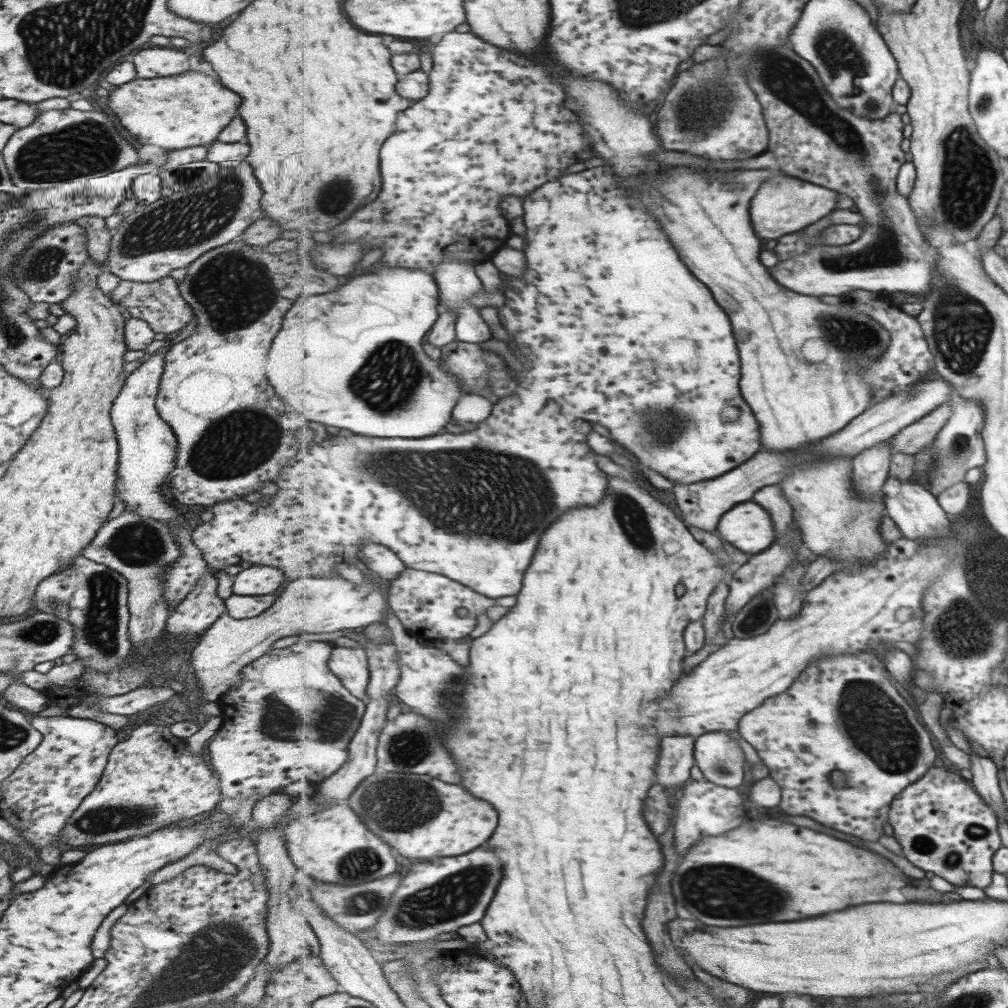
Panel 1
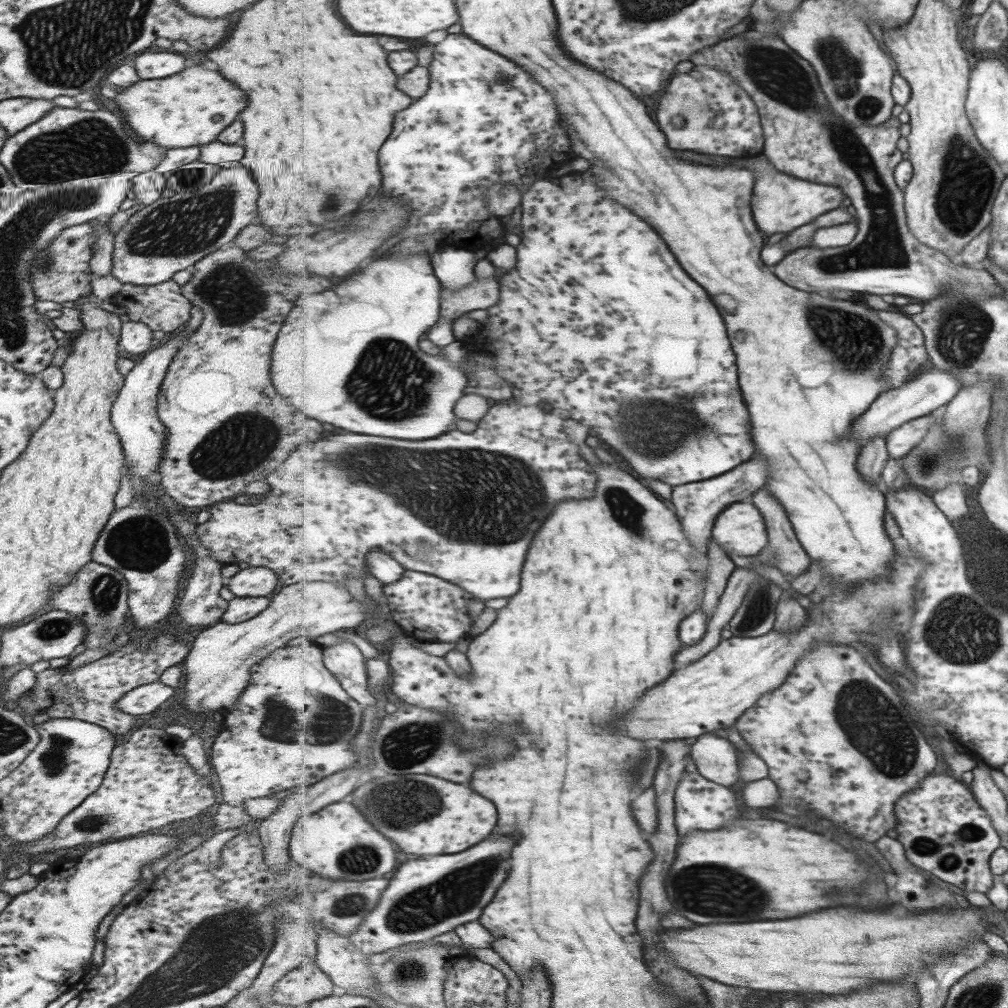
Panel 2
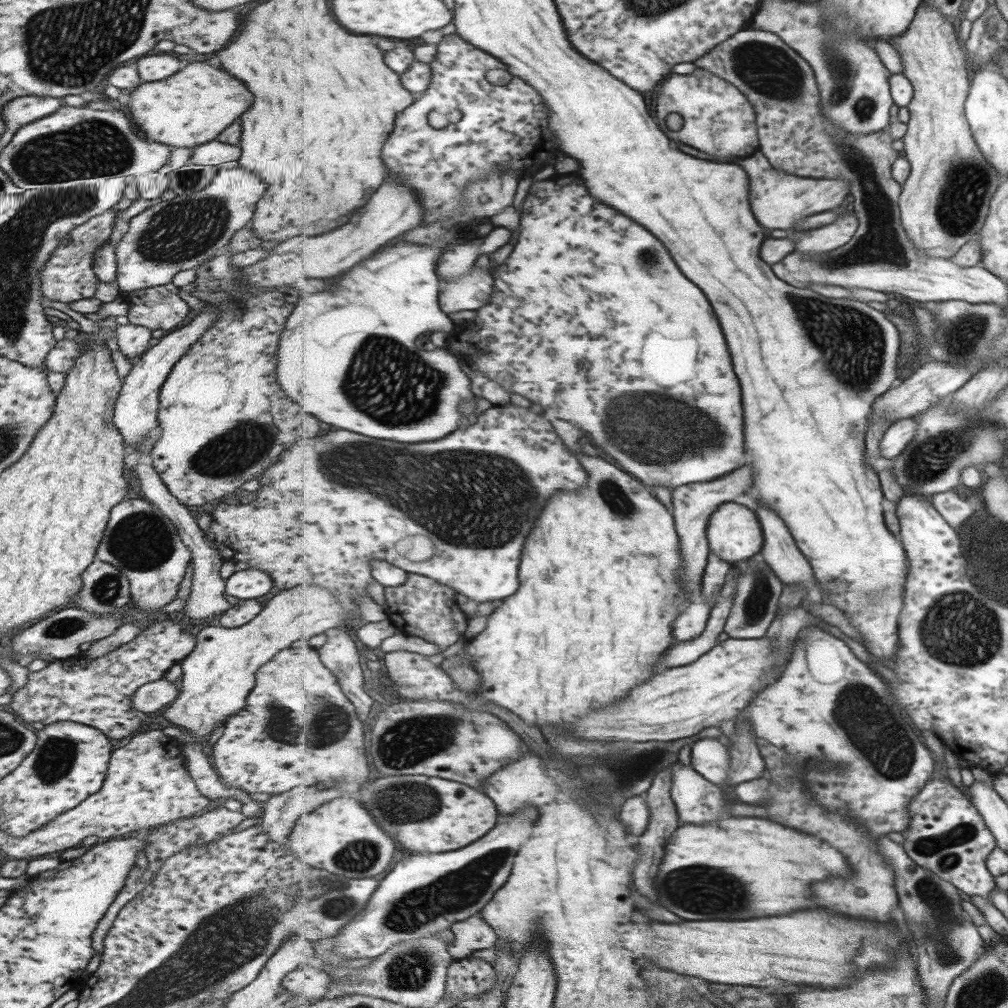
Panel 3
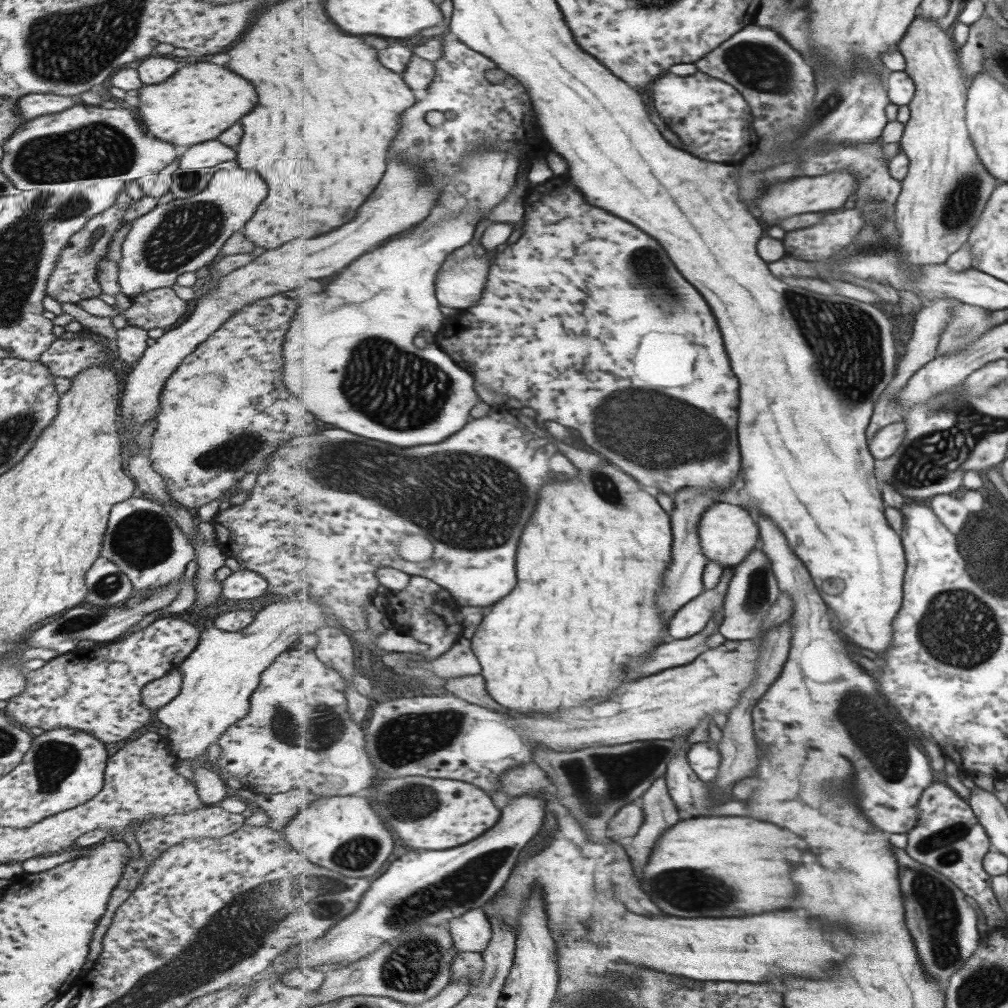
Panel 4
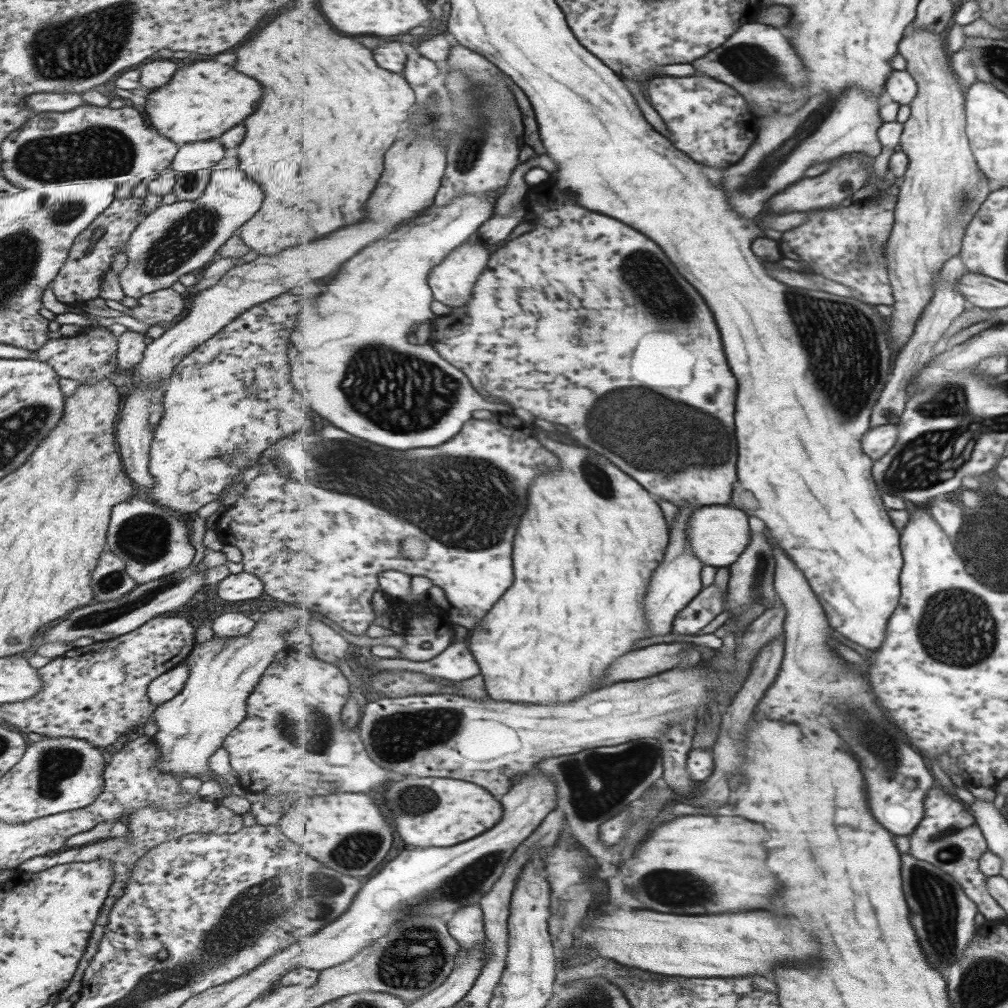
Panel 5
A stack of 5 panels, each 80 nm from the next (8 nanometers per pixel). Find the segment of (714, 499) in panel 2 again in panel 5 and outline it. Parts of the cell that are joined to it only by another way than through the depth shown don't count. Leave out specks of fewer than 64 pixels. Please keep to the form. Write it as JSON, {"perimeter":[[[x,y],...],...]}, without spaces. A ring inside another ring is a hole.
{"perimeter":[[[687,505],[681,508],[681,514],[675,520],[673,532],[671,532],[671,550],[667,550],[667,556],[662,560],[657,572],[654,572],[655,582],[651,582],[651,594],[647,594],[647,618],[651,618],[651,634],[665,636],[673,630],[673,625],[678,614],[698,596],[705,588],[701,584],[701,570],[704,562],[691,548],[690,536],[685,532],[687,522],[690,522],[691,514],[697,510],[697,505]]]}

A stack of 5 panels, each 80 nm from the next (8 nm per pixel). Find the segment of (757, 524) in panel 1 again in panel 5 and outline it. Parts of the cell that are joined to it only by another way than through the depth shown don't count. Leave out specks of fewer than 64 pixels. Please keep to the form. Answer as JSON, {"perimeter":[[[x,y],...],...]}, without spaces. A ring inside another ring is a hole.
{"perimeter":[[[729,504],[705,506],[703,510],[697,510],[689,522],[691,532],[687,532],[695,554],[709,566],[729,568],[734,565],[751,544],[752,531],[749,520],[750,517],[743,510]]]}

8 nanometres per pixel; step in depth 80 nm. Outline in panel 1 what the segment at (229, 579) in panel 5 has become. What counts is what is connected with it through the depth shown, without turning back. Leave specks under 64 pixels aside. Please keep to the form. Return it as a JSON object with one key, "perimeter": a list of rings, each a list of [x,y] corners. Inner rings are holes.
{"perimeter":[[[251,565],[233,575],[231,591],[239,596],[264,595],[278,592],[284,583],[285,578],[278,568]]]}

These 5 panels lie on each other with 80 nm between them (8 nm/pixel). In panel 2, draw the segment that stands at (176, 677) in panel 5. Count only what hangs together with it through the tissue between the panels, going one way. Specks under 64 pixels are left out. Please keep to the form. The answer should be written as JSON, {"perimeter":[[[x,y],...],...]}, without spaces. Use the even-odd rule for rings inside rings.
{"perimeter":[[[159,680],[141,685],[126,692],[114,706],[125,714],[138,716],[149,714],[157,710],[163,702],[167,702],[173,696],[173,687],[166,686]]]}

